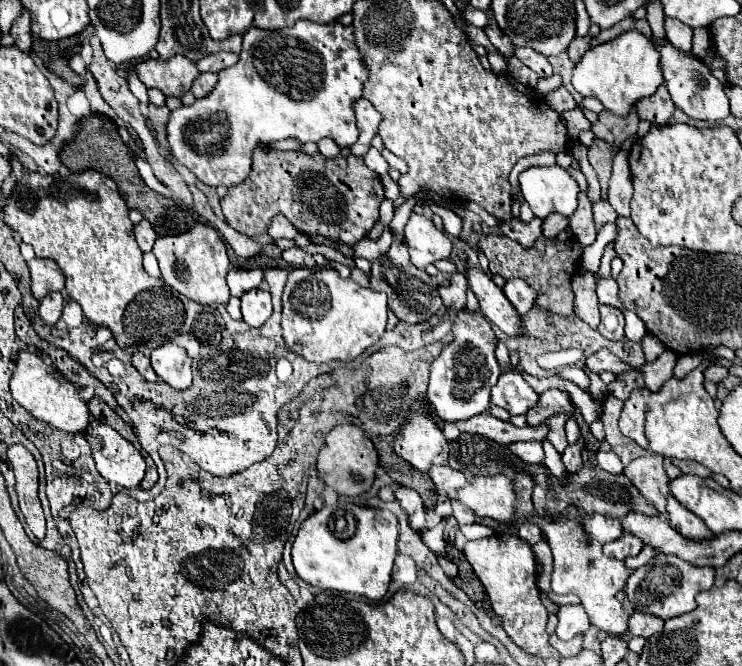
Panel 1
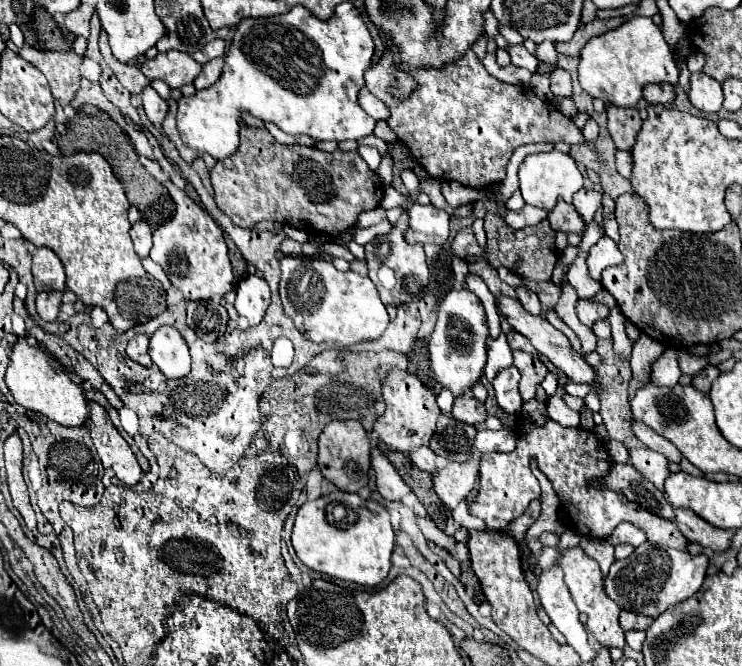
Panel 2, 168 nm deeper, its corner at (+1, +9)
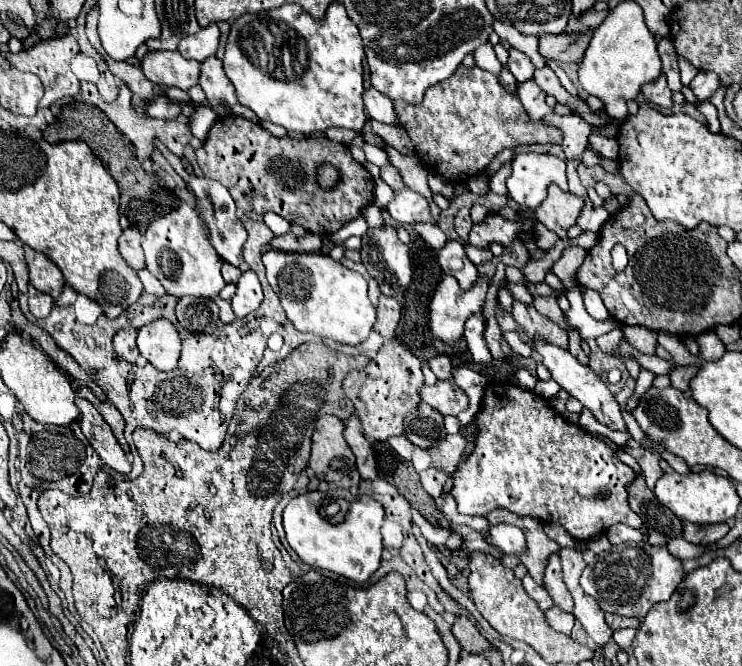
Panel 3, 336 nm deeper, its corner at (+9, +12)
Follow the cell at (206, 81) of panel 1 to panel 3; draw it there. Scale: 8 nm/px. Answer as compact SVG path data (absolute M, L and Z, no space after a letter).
M216 56L202 62L200 86L206 92L206 98L208 98L210 106L232 108L238 102L236 94L234 94L234 86L222 70L222 60L218 60Z

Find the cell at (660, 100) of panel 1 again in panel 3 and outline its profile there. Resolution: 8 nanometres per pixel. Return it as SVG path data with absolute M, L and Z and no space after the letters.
M660 74L654 82L644 84L642 94L644 94L644 98L646 98L648 102L652 102L652 104L656 104L656 106L664 106L664 108L674 106L674 102L672 102L672 92L670 92L670 88L668 88L668 84L666 84L666 74Z

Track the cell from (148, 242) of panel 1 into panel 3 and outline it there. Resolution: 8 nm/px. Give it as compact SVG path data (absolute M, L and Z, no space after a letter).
M130 226L122 232L122 236L118 238L118 250L122 254L122 258L126 260L126 264L132 268L132 270L142 270L146 268L144 264L144 252L140 248L140 232L138 228Z

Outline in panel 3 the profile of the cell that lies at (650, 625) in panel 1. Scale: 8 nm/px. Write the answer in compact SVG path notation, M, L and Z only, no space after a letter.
M606 614L606 624L612 628L612 630L620 630L620 628L638 628L640 622L636 618L624 618L624 616L612 616L612 614Z

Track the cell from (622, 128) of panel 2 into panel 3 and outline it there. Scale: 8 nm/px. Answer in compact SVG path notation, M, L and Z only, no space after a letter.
M596 136L594 140L596 140L596 142L594 142L594 148L596 148L604 158L612 158L612 160L618 158L618 142L616 142L616 138Z

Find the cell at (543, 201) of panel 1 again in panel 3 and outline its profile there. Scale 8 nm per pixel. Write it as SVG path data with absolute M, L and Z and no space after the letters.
M526 152L512 160L512 174L506 180L506 188L516 204L534 210L544 200L550 184L568 190L566 162L562 158L554 154Z

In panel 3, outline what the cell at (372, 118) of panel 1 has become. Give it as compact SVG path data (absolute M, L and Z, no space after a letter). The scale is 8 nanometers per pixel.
M368 88L364 92L364 106L366 106L366 114L372 120L384 122L384 124L396 124L396 112L394 112L394 102L380 94L376 88Z

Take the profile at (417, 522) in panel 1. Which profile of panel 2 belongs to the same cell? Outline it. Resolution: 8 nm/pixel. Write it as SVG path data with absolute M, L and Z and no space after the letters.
M376 447L372 449L372 467L376 471L378 493L386 501L400 501L402 497L406 497L408 493L412 493L410 487L404 483L404 479L396 473L396 469L392 467L392 463Z

